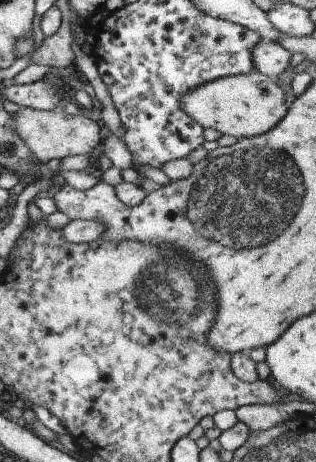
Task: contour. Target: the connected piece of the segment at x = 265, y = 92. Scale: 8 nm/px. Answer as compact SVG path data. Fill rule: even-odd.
M257 71L209 81L181 95L181 110L185 111L185 114L188 114L200 127L212 128L222 135L235 136L239 140L268 133L282 121L289 106L290 100L276 80Z

